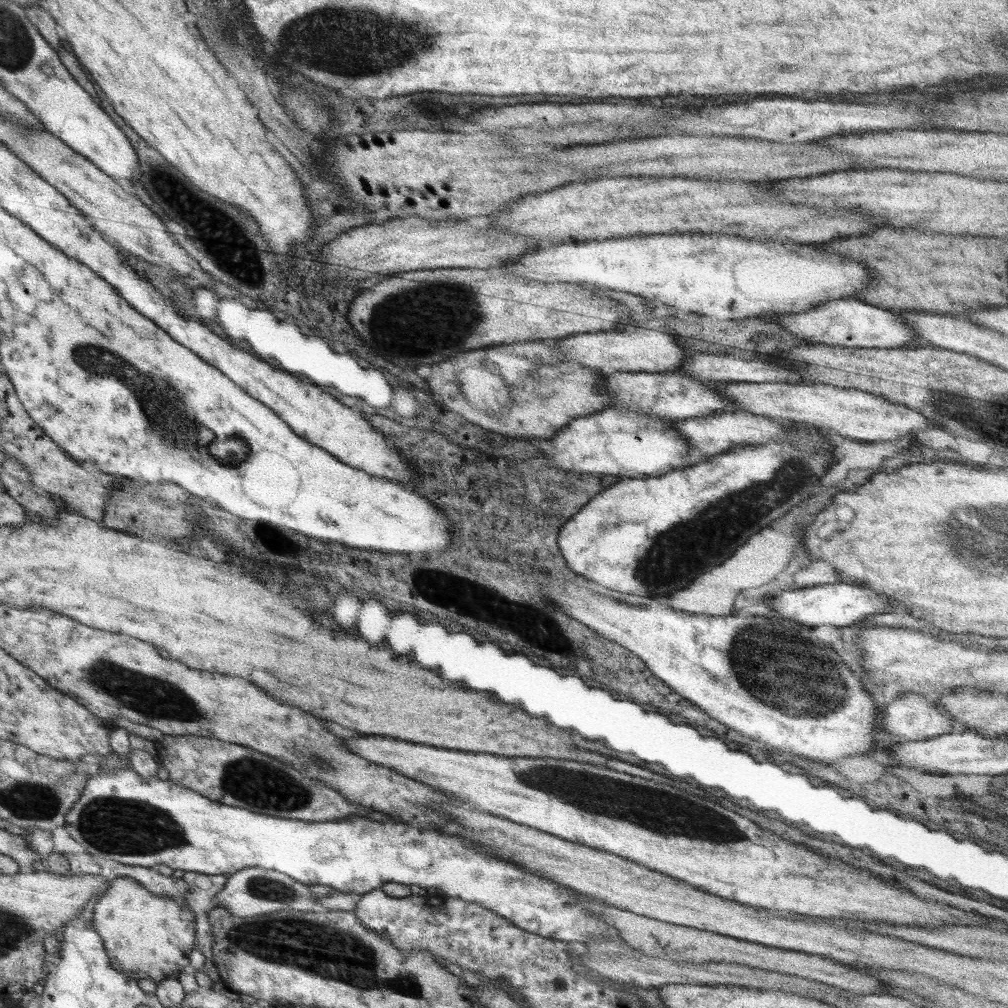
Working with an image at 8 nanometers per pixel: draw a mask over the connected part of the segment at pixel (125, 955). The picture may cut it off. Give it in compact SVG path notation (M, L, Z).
M114 878L95 905L92 925L103 938L107 956L111 958L116 969L135 977L136 980L150 978L158 984L168 976L174 975L178 978L180 970L190 964L189 955L196 947L196 920L195 913L189 909L189 906L187 908L167 896L155 896L132 878Z

